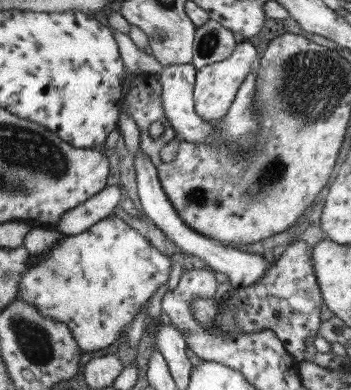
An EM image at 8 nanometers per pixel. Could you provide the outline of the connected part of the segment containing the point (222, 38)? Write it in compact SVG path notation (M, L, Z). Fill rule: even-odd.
M207 20L196 27L192 40L191 64L203 68L206 64L223 60L235 48L238 37L215 20Z

